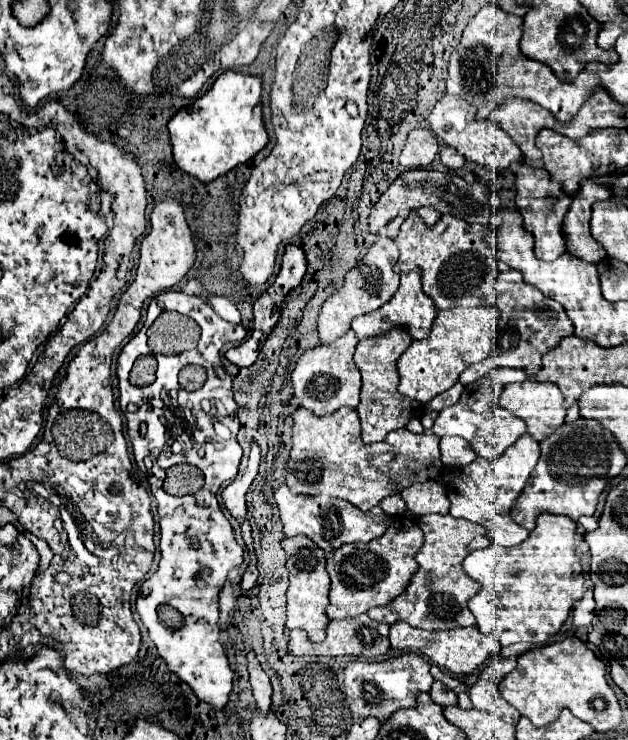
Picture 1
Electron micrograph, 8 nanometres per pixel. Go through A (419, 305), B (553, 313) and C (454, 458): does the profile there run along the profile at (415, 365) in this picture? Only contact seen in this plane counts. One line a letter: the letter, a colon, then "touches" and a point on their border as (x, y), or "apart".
A: touches (429, 331)
B: touches (474, 363)
C: apart

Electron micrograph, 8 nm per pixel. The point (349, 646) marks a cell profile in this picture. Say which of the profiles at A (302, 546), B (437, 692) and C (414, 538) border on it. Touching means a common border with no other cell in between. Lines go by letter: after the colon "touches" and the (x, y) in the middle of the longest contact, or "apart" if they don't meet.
A: touches (308, 638)
B: apart
C: touches (348, 617)

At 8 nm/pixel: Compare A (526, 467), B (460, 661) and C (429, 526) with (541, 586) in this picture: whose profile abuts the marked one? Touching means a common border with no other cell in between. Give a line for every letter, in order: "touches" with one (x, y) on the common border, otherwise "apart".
A: touches (511, 546)
B: touches (489, 634)
C: touches (473, 579)

